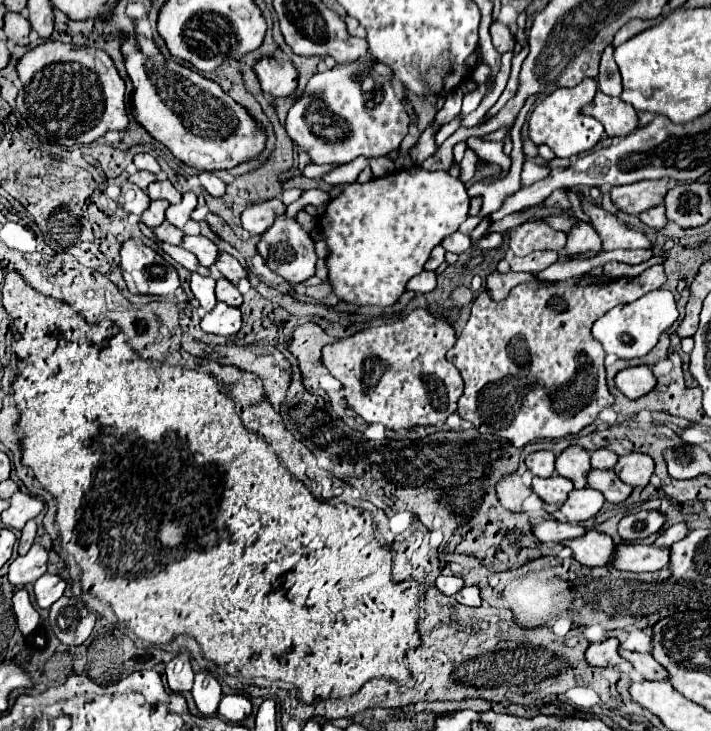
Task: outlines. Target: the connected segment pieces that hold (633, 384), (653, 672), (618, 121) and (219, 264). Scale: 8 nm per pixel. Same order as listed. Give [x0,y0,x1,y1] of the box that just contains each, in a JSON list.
[[615,366,657,400],[619,648,667,682],[583,90,639,138],[215,252,247,284]]

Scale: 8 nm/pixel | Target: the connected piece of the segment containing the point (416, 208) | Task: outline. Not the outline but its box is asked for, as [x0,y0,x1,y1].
[319,164,469,306]

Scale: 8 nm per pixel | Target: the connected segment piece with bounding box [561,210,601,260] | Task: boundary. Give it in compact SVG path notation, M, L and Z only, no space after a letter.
M561 210L561 214L573 222L571 230L567 232L567 244L565 244L567 260L571 260L573 256L585 256L589 252L597 254L601 250L601 238L597 236L597 232L587 222L575 218L569 210L567 212Z

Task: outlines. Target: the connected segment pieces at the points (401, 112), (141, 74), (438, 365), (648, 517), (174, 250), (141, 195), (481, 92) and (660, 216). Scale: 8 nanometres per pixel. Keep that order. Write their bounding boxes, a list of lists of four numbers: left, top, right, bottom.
[[287,64,409,164],[121,44,265,170],[323,310,463,430],[619,510,665,540],[161,244,209,276],[119,182,151,216],[461,84,487,116],[639,204,667,230]]

